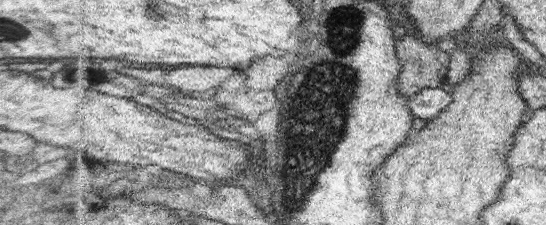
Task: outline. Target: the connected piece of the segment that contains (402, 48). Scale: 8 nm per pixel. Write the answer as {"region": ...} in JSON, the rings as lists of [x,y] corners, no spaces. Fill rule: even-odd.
{"region":[[[407,34],[405,39],[399,41],[399,55],[404,65],[402,77],[399,78],[403,95],[412,98],[423,90],[438,88],[446,83],[452,68],[453,53]]]}

